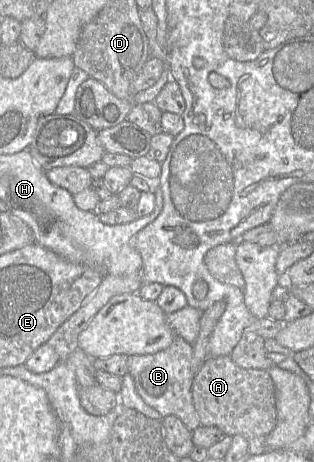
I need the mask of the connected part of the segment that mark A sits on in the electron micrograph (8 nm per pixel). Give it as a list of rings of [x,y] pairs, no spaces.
[[[230,356],[206,359],[194,376],[192,400],[201,426],[217,427],[231,437],[266,437],[276,425],[275,386],[269,372],[243,369]]]

